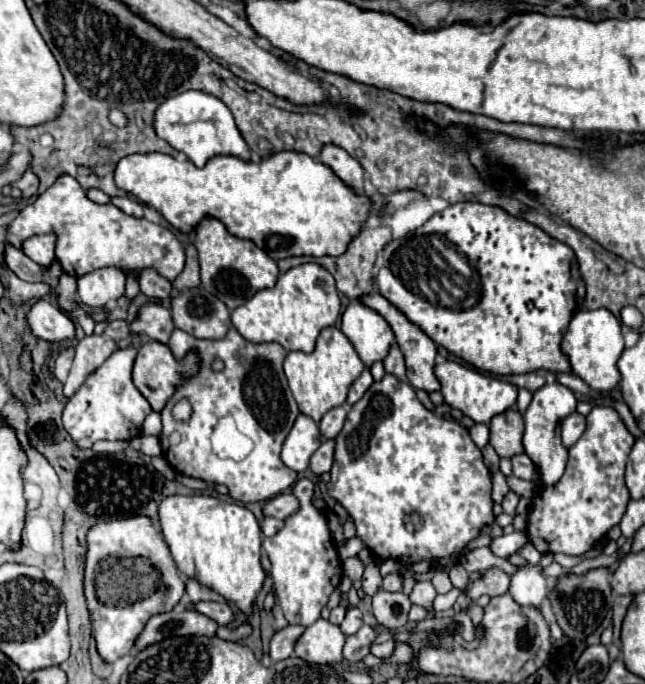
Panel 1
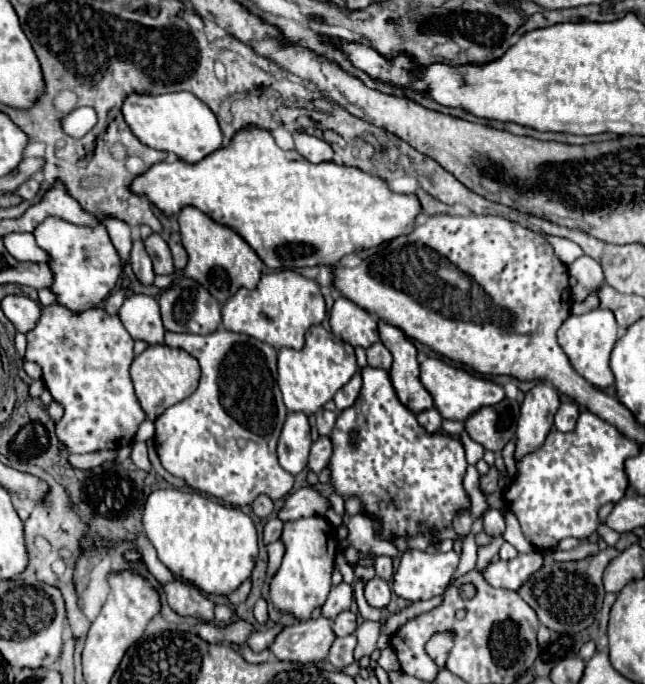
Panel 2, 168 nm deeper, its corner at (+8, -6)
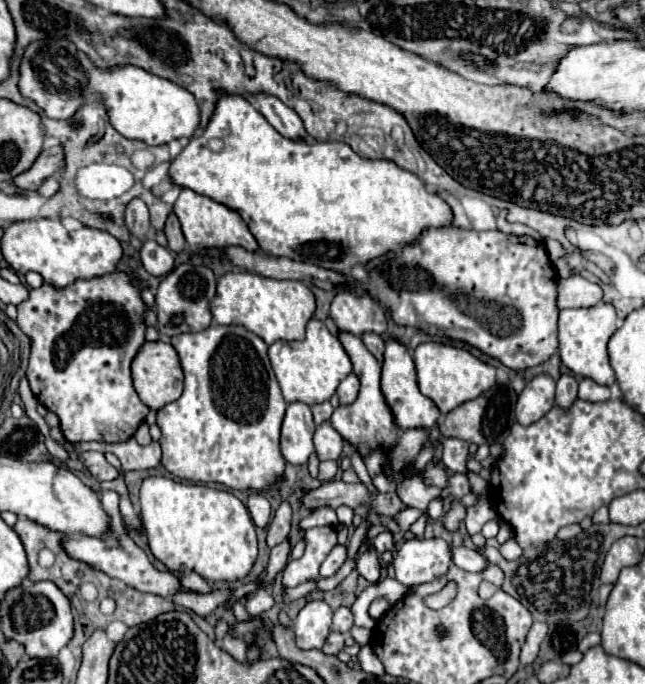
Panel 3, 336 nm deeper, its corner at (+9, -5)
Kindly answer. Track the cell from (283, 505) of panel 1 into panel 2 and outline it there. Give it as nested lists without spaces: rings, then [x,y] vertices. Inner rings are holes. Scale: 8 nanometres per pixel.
[[[302,487],[294,493],[290,493],[278,513],[278,517],[282,521],[294,521],[300,517],[312,517],[312,515],[320,515],[324,517],[324,513],[330,509],[330,501],[314,487]]]

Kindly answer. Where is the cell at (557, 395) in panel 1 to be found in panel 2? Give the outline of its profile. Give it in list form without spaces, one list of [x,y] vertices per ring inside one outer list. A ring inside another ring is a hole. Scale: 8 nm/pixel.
[[[538,383],[526,393],[516,431],[516,459],[526,455],[528,451],[536,451],[544,443],[546,435],[552,429],[554,413],[558,407],[560,395],[554,387],[550,387],[550,383]]]

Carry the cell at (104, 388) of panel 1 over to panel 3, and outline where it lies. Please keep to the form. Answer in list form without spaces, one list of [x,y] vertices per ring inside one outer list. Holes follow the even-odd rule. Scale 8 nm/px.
[[[113,272],[113,274],[101,276],[101,278],[93,278],[93,280],[77,280],[75,284],[71,284],[67,288],[55,288],[51,284],[43,284],[37,290],[29,290],[29,300],[17,306],[17,312],[19,312],[17,324],[31,338],[31,356],[29,356],[29,366],[27,366],[27,378],[29,378],[31,390],[33,390],[35,398],[41,404],[47,406],[47,410],[51,410],[51,412],[55,412],[59,416],[63,436],[71,444],[91,442],[91,440],[97,440],[97,442],[125,442],[137,432],[139,424],[149,414],[149,408],[139,400],[139,396],[137,396],[137,392],[133,388],[133,382],[131,382],[131,360],[137,354],[137,350],[141,348],[141,344],[145,342],[143,310],[145,310],[145,306],[143,306],[143,300],[139,296],[139,288],[133,286],[133,280],[127,274],[121,274],[121,272]]]

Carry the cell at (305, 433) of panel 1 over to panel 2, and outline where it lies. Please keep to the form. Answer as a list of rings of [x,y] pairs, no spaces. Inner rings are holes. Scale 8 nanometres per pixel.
[[[290,413],[286,417],[286,423],[282,427],[282,435],[278,441],[280,465],[288,473],[298,475],[308,463],[310,447],[312,447],[312,437],[310,437],[308,417],[304,413]]]

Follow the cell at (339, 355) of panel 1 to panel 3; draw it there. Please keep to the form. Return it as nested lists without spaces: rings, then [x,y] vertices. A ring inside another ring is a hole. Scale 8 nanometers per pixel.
[[[317,318],[309,320],[305,340],[301,342],[277,340],[275,344],[271,344],[269,360],[279,380],[279,386],[283,388],[283,398],[287,404],[305,402],[307,406],[315,406],[329,400],[335,394],[339,382],[353,370],[353,364],[339,338],[335,338],[327,330],[327,326]]]

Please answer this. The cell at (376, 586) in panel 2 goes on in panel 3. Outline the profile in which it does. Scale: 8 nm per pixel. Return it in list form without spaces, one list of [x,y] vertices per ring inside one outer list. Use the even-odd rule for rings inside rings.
[[[371,550],[371,552],[363,554],[361,558],[357,558],[357,572],[359,572],[369,584],[379,582],[381,572],[379,572],[379,556],[377,556],[375,550]]]

